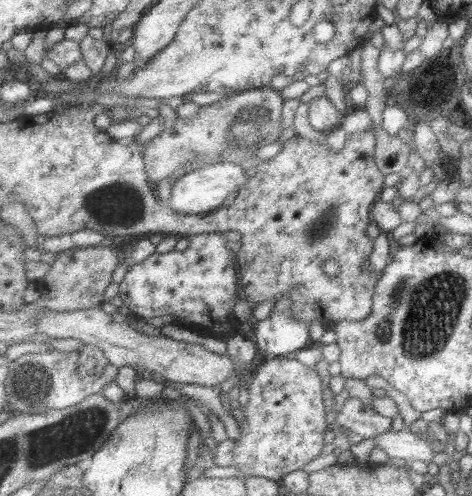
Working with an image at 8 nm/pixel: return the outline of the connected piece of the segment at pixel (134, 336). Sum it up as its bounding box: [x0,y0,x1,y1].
[37,307,238,388]

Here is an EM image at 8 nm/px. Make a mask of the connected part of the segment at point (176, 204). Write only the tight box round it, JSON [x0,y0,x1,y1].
[169,162,250,214]

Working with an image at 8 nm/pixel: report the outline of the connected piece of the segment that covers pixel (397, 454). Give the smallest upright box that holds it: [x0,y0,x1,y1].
[371,428,435,464]

